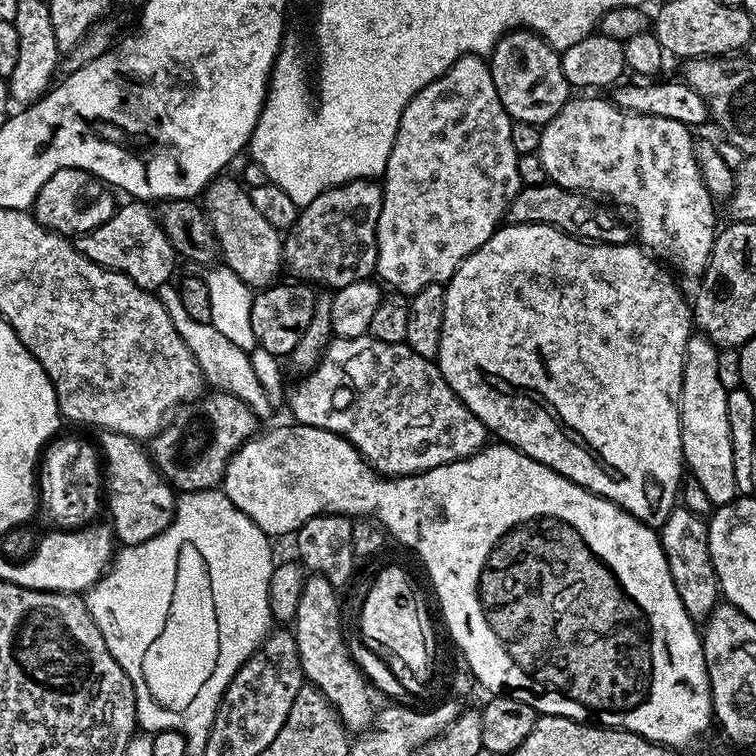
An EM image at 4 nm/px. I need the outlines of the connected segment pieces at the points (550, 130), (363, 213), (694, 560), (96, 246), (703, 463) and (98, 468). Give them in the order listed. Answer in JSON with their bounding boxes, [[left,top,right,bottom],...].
[[538,94,718,278],[283,179,384,290],[658,506,722,622],[75,203,178,293],[680,334,738,506],[38,435,102,526]]

